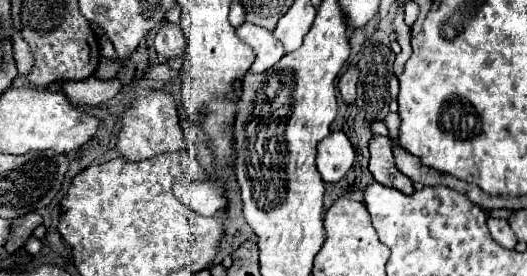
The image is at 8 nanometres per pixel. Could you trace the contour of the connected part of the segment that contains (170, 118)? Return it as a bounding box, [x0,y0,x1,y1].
[117,88,189,160]

